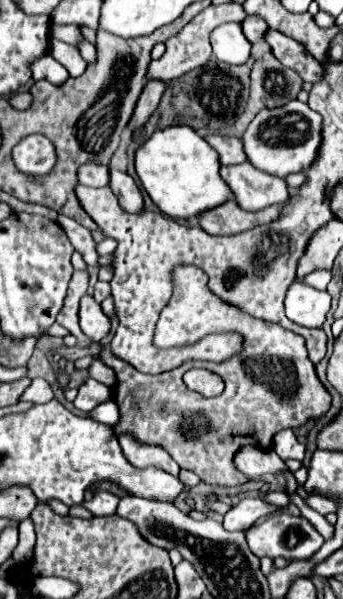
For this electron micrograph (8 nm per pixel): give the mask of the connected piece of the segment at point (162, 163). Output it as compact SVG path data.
M170 126L154 132L136 152L136 172L148 196L170 218L198 218L232 196L232 190L220 176L218 152L190 126Z

